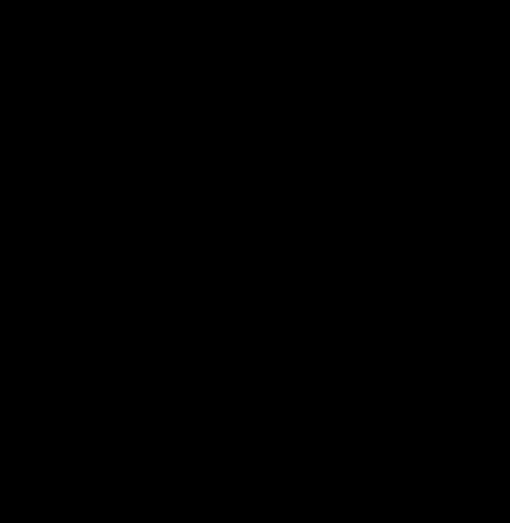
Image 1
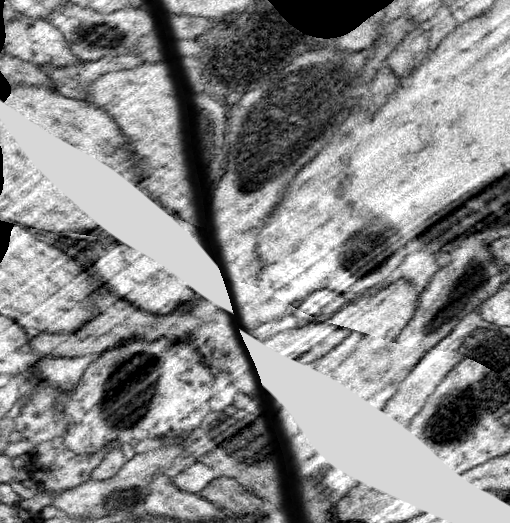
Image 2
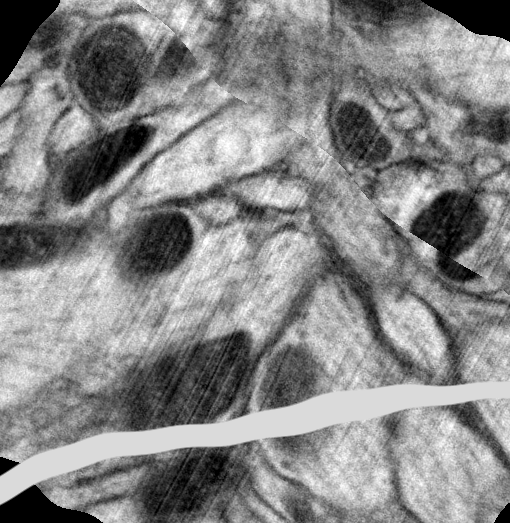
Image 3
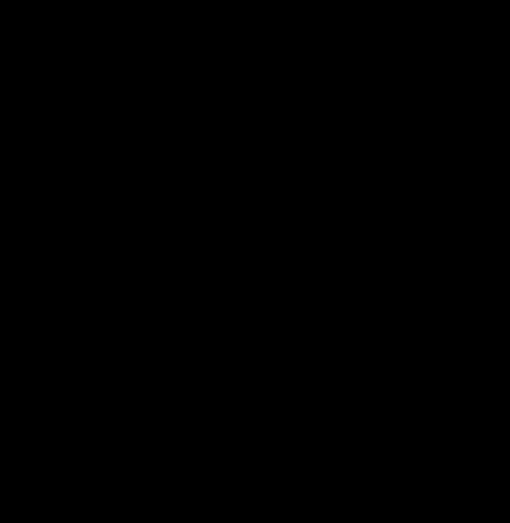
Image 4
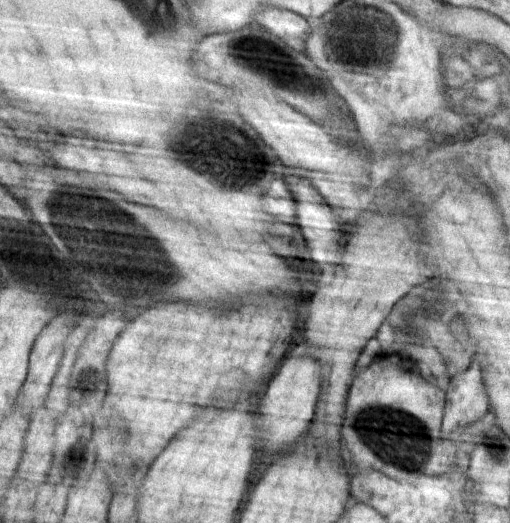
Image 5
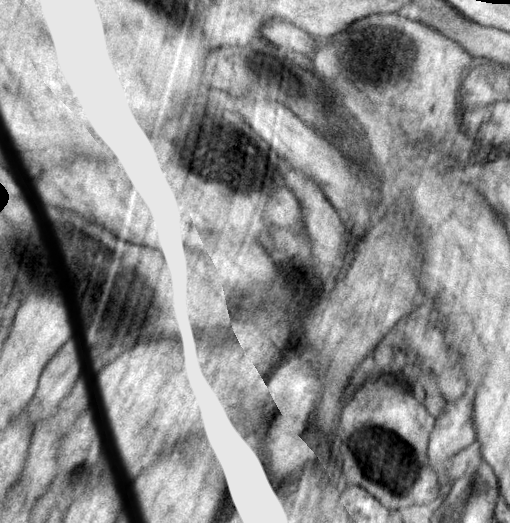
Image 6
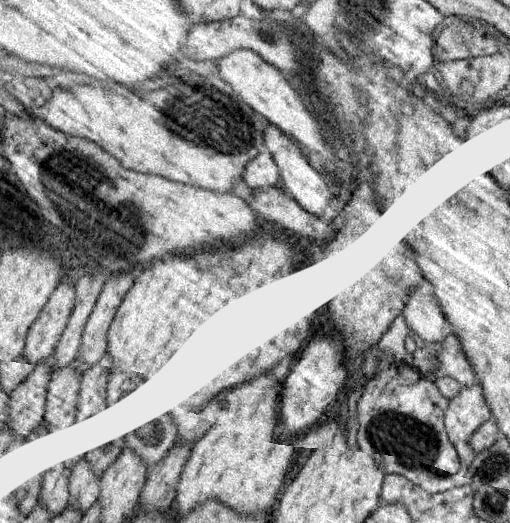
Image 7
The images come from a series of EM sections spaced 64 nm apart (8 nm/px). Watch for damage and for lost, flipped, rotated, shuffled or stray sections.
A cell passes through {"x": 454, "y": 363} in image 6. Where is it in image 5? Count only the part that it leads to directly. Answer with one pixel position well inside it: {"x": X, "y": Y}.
{"x": 465, "y": 355}

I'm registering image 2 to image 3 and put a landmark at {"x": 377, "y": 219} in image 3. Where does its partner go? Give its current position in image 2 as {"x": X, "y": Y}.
{"x": 227, "y": 368}

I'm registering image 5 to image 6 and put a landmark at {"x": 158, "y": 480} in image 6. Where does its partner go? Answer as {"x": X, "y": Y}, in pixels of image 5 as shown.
{"x": 197, "y": 431}

